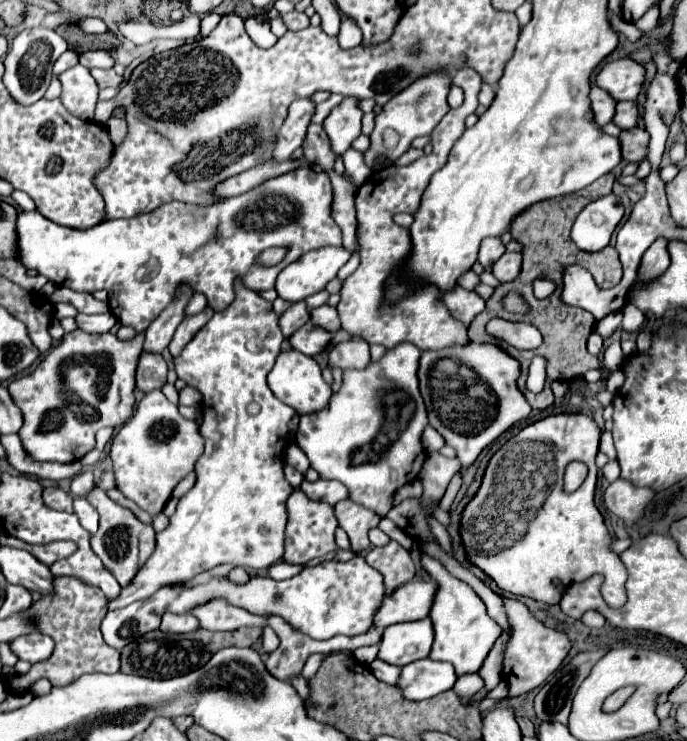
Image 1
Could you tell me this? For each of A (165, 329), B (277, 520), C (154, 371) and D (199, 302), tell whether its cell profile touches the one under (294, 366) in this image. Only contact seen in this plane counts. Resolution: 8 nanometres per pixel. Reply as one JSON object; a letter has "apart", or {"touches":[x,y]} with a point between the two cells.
{"A":"apart","B":{"touches":[273,391]},"C":"apart","D":"apart"}

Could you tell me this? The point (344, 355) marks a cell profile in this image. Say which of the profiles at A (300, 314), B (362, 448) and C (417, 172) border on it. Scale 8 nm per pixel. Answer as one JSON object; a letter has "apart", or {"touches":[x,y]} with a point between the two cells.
{"A":"apart","B":{"touches":[356,369]},"C":{"touches":[362,339]}}

